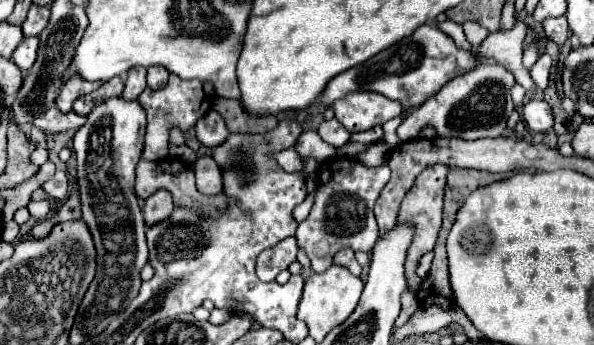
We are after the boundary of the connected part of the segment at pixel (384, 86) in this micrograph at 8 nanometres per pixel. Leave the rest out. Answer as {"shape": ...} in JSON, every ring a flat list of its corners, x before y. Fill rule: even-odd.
{"shape":[[421,25,413,31,413,35,405,37,397,45,391,45,389,49,377,53,369,61,351,67,339,75,335,75,323,89,319,101,323,105,333,105,337,99,353,93,353,91,375,91,381,93,393,101,399,101,403,109,413,109,425,103,429,97,433,97,447,81,453,77,471,71,481,63,481,57,477,57,473,51,459,49,455,41,445,35,435,25]]}

